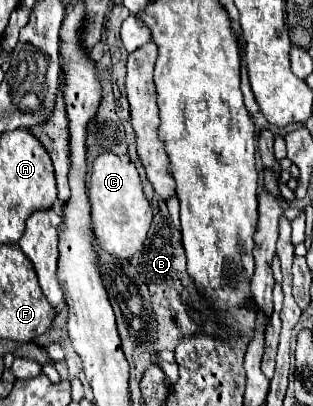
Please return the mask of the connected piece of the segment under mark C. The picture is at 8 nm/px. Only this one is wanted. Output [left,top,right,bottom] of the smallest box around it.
[89,152,153,258]

